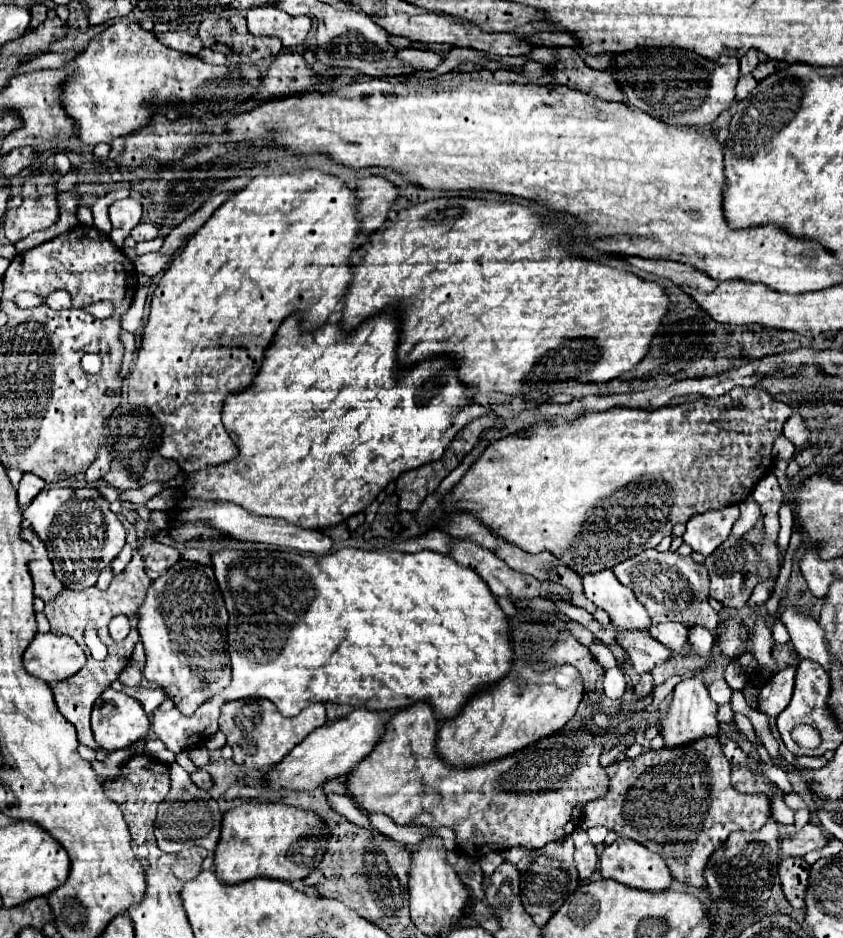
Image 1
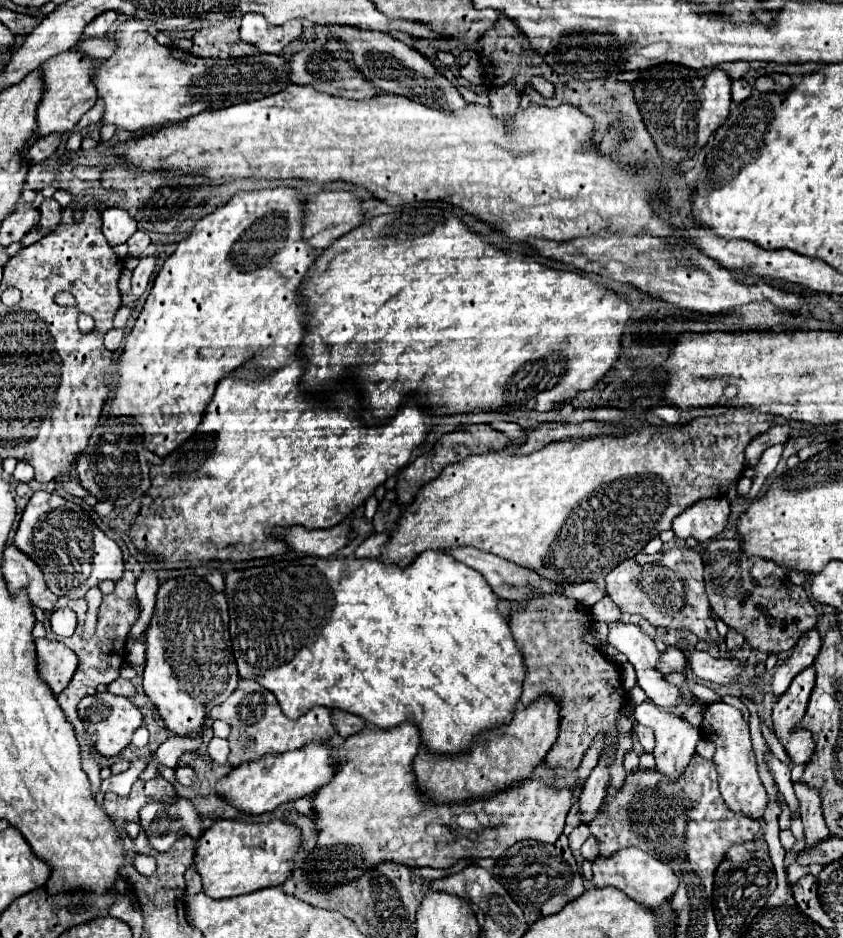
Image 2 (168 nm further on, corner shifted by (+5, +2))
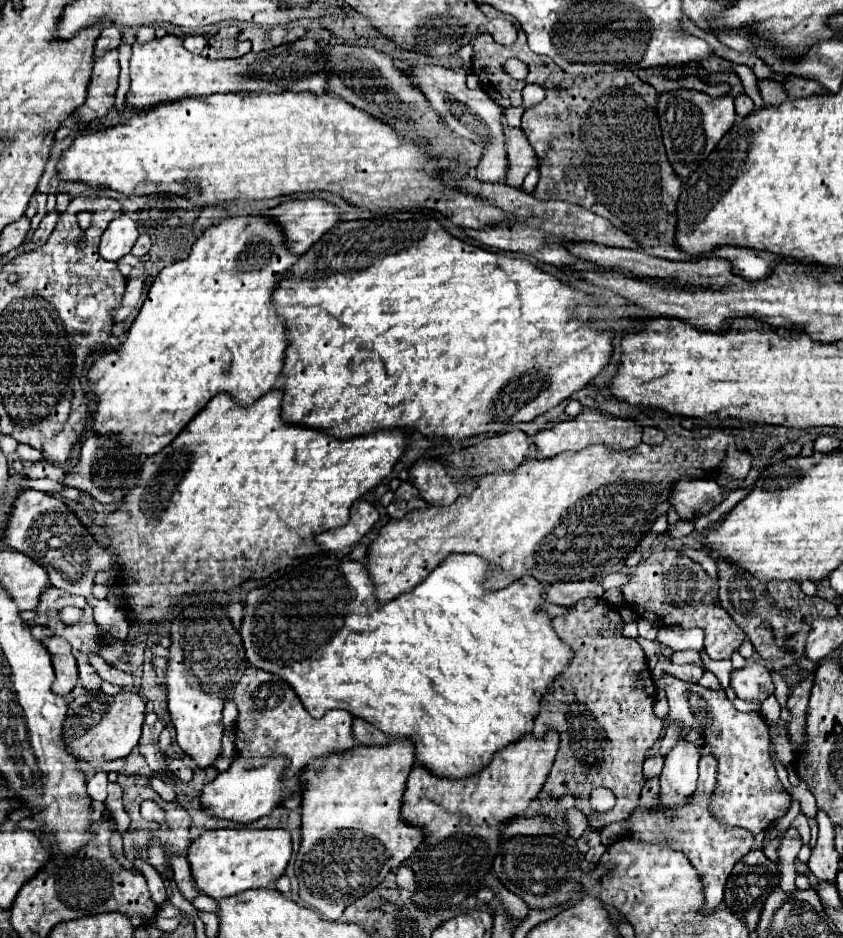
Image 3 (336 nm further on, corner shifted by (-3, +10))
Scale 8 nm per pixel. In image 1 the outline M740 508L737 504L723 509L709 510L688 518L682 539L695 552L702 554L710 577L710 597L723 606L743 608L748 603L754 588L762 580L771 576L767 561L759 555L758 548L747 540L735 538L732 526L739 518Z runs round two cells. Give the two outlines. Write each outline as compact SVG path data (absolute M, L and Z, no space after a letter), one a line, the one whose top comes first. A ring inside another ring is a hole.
M732 504L688 518L682 536L683 542L704 557L709 556L732 535L732 526L739 518L739 513L739 506Z
M729 535L723 544L705 558L704 566L710 577L710 597L723 606L735 609L743 608L760 581L771 576L767 561L759 555L758 548L734 535Z

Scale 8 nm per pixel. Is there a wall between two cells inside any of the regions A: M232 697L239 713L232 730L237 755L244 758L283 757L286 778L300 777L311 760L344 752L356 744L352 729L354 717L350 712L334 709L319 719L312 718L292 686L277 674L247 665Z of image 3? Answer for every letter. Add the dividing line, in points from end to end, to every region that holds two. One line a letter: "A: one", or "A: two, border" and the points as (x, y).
A: one

